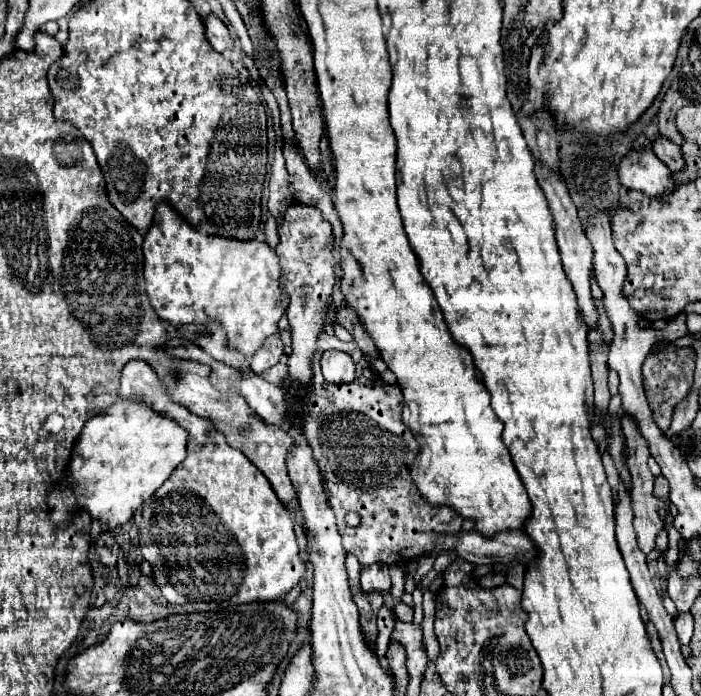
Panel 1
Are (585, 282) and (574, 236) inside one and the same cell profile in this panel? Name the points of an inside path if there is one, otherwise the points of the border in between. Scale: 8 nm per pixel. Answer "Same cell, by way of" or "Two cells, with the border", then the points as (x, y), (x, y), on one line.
Same cell, by way of (570, 256)

